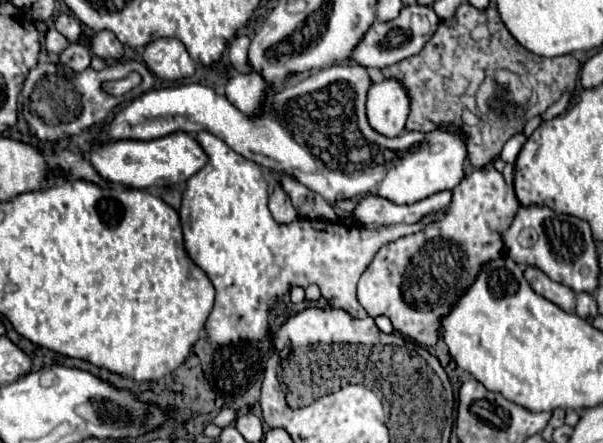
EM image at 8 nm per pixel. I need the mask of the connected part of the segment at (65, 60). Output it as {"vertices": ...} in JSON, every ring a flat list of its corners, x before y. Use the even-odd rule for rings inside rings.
{"vertices":[[70,44,62,54,60,54,60,62,64,66,70,66,72,70,80,72,80,70,86,70,90,66,90,50,88,46,82,46,82,44]]}

